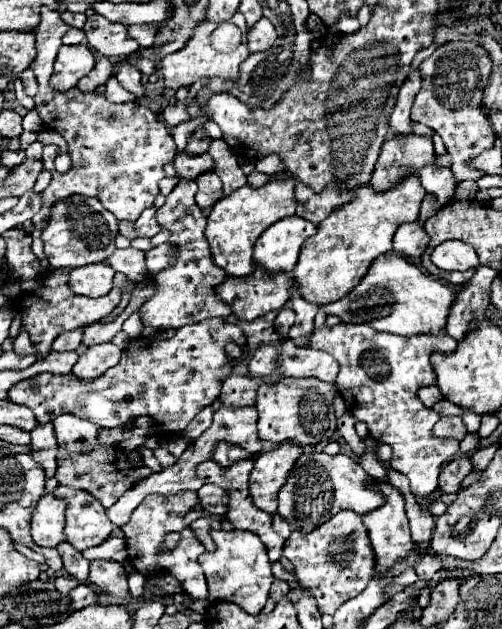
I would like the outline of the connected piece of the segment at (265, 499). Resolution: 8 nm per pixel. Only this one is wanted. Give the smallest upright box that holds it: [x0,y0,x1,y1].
[250,443,302,515]

